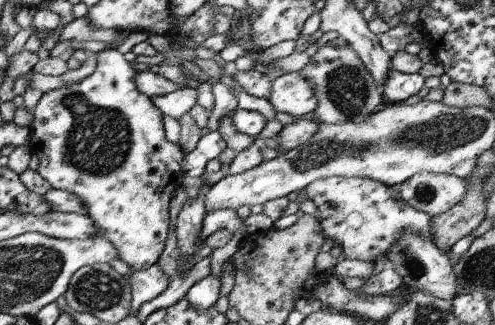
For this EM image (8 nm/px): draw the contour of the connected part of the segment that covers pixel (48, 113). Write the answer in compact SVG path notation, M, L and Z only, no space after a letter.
M116 41L108 43L107 46L98 51L96 66L94 72L83 78L80 82L72 83L59 89L52 89L40 96L38 102L32 110L32 118L29 123L29 141L26 146L32 155L37 156L37 173L48 182L52 189L60 189L67 193L73 194L85 206L85 214L95 228L95 236L104 237L116 251L118 260L122 260L124 264L128 264L134 271L146 270L149 266L156 263L158 256L164 248L164 240L168 232L168 204L174 191L182 185L183 172L180 168L180 161L184 158L184 153L176 143L169 142L164 137L162 129L161 112L150 102L149 97L144 96L136 90L136 85L133 81L133 76L136 72L129 66L129 62L124 59L124 56L118 52L116 45L121 44Z

